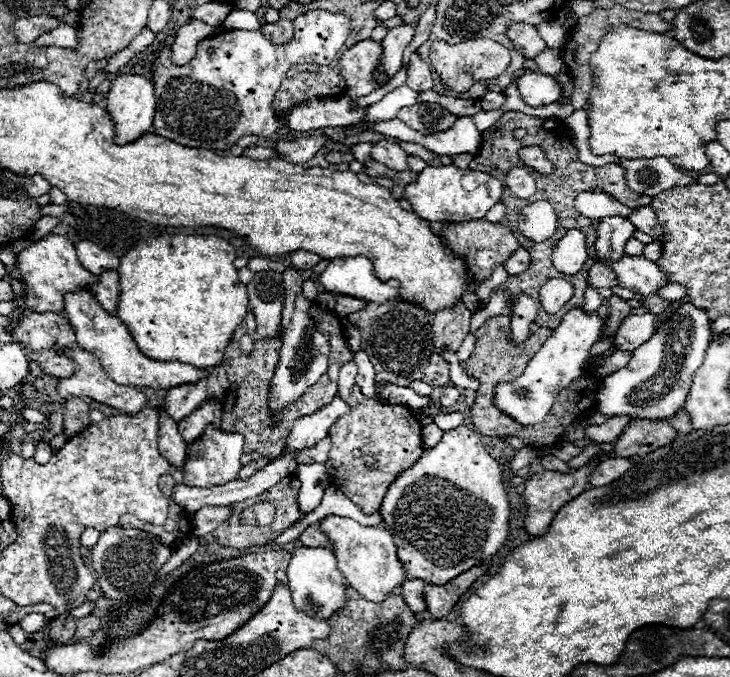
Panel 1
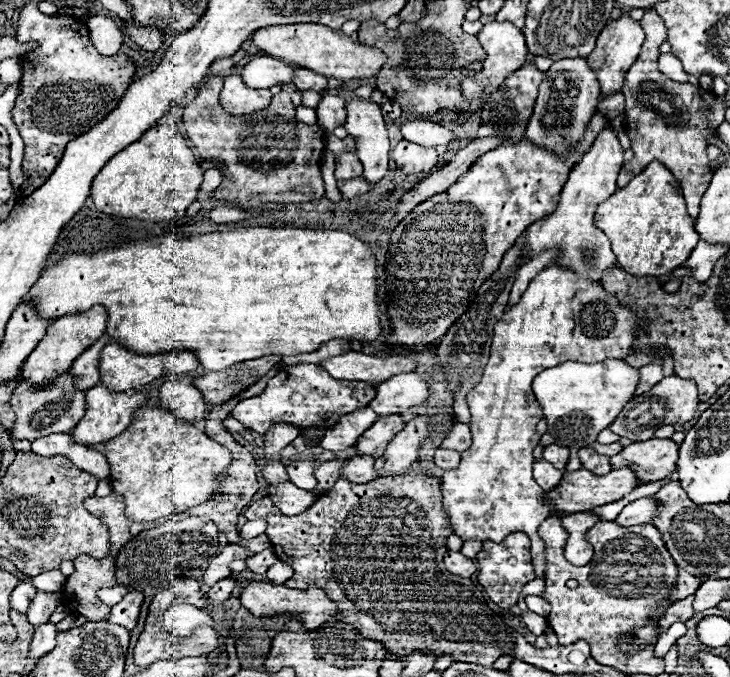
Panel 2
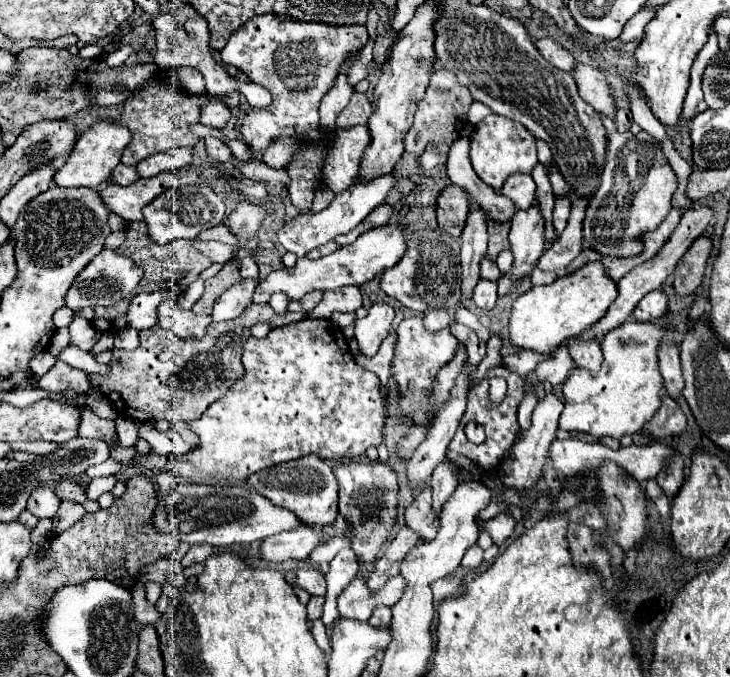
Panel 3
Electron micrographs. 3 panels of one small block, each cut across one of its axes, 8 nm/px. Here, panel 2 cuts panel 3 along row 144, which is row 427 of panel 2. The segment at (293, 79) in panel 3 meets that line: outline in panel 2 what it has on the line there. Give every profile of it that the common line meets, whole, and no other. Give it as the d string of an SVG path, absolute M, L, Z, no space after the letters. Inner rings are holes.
M318 364L284 366L278 372L278 376L274 376L268 382L262 394L242 400L234 408L232 418L240 420L246 428L258 434L266 434L266 430L274 422L288 422L300 428L308 428L308 426L332 428L338 422L338 416L344 416L358 408L368 406L372 396L376 396L376 388L378 388L376 384L368 384L368 382L336 380Z

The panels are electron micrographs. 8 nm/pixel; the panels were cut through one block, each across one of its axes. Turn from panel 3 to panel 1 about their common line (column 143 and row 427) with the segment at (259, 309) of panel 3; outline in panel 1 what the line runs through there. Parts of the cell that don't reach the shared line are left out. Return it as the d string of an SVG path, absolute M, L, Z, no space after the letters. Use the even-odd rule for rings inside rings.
M356 384L352 388L348 404L350 412L340 416L330 428L332 450L326 460L326 470L332 484L342 490L364 514L374 514L380 510L384 494L396 476L414 464L418 456L422 456L422 424L406 406L380 404L376 400L370 400L360 392ZM366 456L374 456L378 460L378 470L370 470L364 464Z

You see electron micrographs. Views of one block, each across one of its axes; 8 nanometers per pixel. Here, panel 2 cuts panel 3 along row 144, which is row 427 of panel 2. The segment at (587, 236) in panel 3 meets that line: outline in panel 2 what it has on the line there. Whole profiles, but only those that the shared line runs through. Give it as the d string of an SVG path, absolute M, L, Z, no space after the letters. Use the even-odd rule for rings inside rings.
M668 376L662 382L658 382L650 392L640 394L634 400L630 400L622 408L618 418L610 424L610 430L622 438L630 438L632 442L650 440L654 438L652 428L664 426L664 424L684 424L694 416L696 406L698 406L698 392L696 392L694 380L682 380L678 376Z

